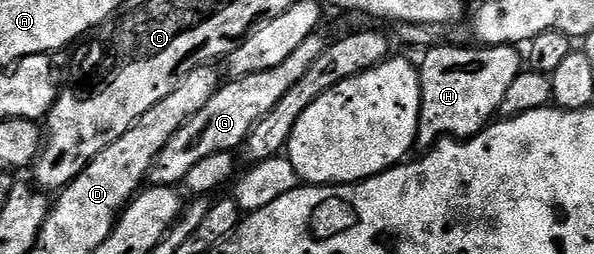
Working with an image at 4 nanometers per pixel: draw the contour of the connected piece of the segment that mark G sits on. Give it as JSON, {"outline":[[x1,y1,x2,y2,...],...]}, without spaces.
{"outline":[[316,34,305,38,285,62,278,66,273,66,273,70,261,70,261,74,249,74,231,78,220,83,217,94,209,98,209,103,189,118,169,142,165,142,165,150,157,154,155,164,151,168,149,177,150,183,157,188,173,188,182,185,186,181,189,170,197,166,197,162,202,162,204,158,209,158,209,154,221,154,222,152,235,152,246,145,249,134,255,126,267,114,269,114,301,78,315,65,321,58,321,54,328,47,328,41,322,40,322,35]]}

